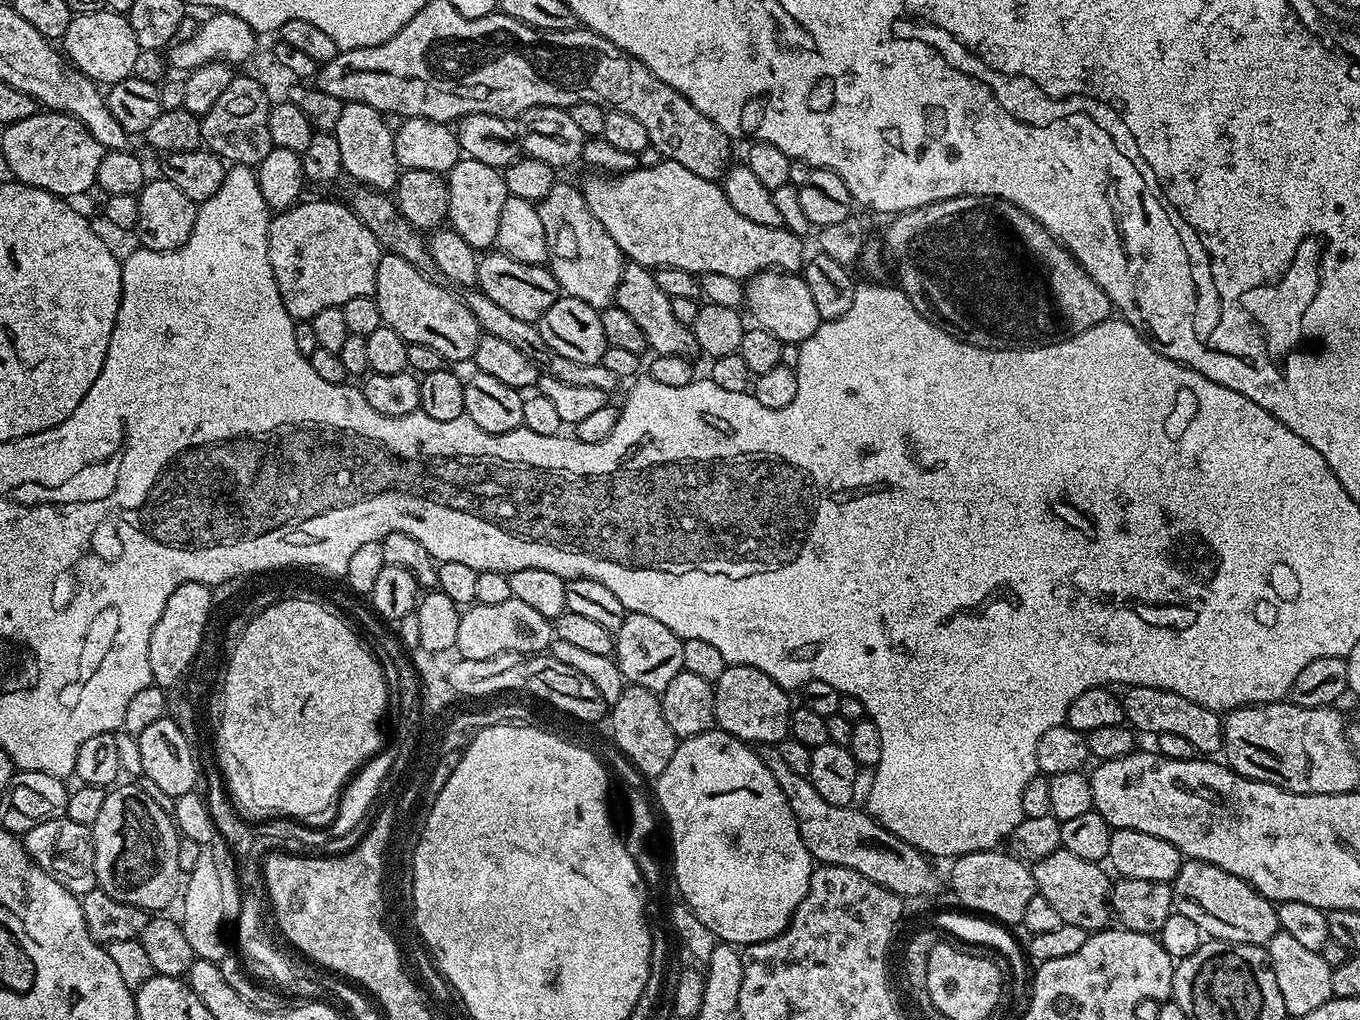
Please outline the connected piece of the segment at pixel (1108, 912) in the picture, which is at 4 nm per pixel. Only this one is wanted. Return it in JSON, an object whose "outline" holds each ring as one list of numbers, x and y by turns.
{"outline":[[1062,847,1031,865,1038,895,1058,910,1058,918,1062,918,1064,924,1082,926,1082,930,1089,934,1109,927,1114,916,1110,903,1109,873,1100,868,1103,867,1097,861,1078,858,1078,854,1070,854,1070,850]]}

